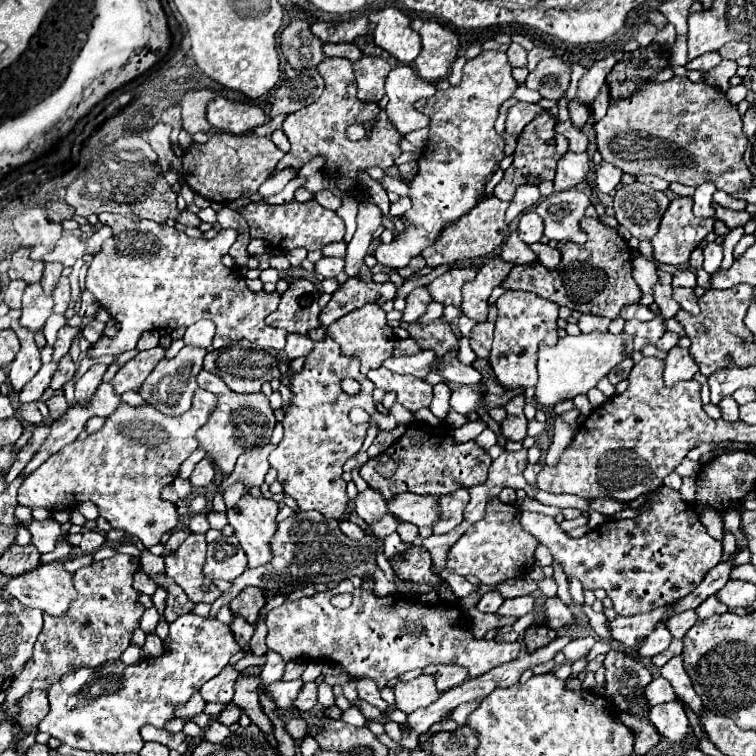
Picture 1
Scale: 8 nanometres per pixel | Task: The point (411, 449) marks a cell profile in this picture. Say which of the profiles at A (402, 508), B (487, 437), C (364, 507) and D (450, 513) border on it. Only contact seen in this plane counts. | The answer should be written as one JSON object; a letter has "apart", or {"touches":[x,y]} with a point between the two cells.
{"A":{"touches":[414,492]},"B":{"touches":[480,446]},"C":{"touches":[379,493]},"D":{"touches":[454,490]}}

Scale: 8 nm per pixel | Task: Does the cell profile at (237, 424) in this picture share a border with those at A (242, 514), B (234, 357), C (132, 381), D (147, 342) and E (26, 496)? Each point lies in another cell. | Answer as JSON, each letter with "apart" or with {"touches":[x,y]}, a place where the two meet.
{"A":"apart","B":{"touches":[227,385]},"C":"apart","D":"apart","E":{"touches":[208,414]}}

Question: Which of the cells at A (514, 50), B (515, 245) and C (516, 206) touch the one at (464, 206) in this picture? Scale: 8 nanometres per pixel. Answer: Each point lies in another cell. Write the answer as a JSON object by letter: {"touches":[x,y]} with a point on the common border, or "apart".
{"A":{"touches":[507,59]},"B":"apart","C":"apart"}

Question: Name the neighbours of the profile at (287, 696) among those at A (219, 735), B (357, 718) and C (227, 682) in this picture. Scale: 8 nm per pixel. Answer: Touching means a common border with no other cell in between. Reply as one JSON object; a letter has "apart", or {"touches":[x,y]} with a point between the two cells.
{"A":"apart","B":"apart","C":"apart"}

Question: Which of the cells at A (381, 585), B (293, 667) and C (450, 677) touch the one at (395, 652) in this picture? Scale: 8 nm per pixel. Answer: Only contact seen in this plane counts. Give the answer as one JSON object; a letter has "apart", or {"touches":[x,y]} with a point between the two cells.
{"A":{"touches":[383,595]},"B":{"touches":[298,658]},"C":{"touches":[449,665]}}

